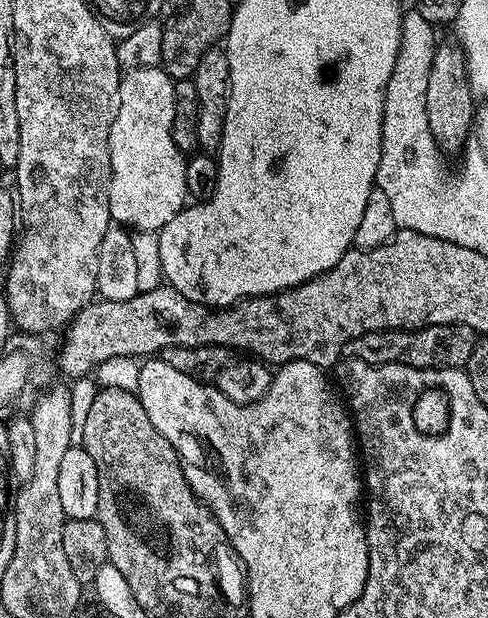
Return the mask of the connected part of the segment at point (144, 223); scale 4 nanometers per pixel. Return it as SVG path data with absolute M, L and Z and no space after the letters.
M161 67L128 69L119 82L119 102L109 135L111 152L111 182L109 211L111 220L120 227L141 233L159 233L188 204L185 187L185 155L173 143L173 111L175 110L175 81Z

